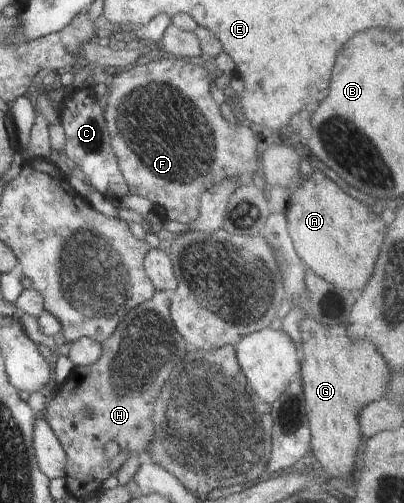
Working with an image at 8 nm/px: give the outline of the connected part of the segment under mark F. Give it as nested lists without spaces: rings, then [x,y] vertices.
[[[166,56],[165,59],[150,62],[149,65],[145,67],[145,71],[143,71],[143,67],[137,67],[137,71],[135,71],[131,66],[128,66],[128,68],[125,68],[125,71],[115,75],[113,83],[111,83],[111,87],[104,97],[104,99],[107,99],[107,105],[103,105],[104,117],[107,123],[107,129],[109,129],[109,135],[111,135],[112,150],[117,158],[119,167],[121,167],[121,175],[123,175],[123,179],[126,181],[129,191],[135,193],[135,195],[143,195],[143,197],[149,199],[155,207],[159,205],[161,211],[167,211],[165,217],[167,217],[168,220],[177,221],[177,223],[191,224],[192,221],[195,221],[195,219],[199,217],[200,196],[203,192],[207,191],[207,189],[211,189],[215,183],[221,183],[223,179],[233,177],[233,179],[237,179],[237,181],[244,179],[242,182],[243,185],[245,183],[255,182],[257,179],[254,178],[254,176],[258,176],[256,172],[258,172],[260,164],[256,147],[259,133],[255,128],[229,123],[229,121],[221,115],[220,106],[209,92],[209,84],[211,81],[209,73],[207,73],[207,70],[201,65],[201,61],[184,60],[179,57]]]

